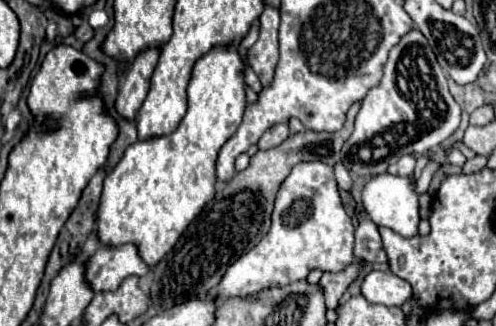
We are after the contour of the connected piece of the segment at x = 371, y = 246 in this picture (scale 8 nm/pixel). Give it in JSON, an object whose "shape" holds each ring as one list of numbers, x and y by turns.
{"shape":[[367,211,357,213,357,227,355,227,355,245,353,255,365,263,385,263,387,255,381,245,381,237,377,225,371,221]]}

